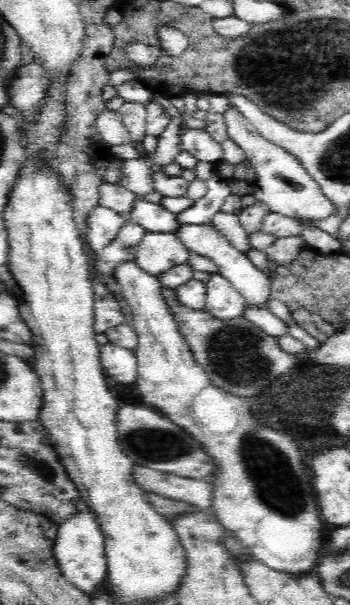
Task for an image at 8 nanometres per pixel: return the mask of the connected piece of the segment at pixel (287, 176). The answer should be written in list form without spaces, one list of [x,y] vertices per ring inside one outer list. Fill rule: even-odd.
[[[229,102],[223,115],[227,138],[231,139],[245,153],[249,165],[256,173],[253,181],[253,196],[269,207],[270,212],[300,216],[303,218],[326,218],[334,211],[334,206],[322,195],[318,184],[310,179],[309,173],[296,158],[283,147],[268,141],[244,114]]]

